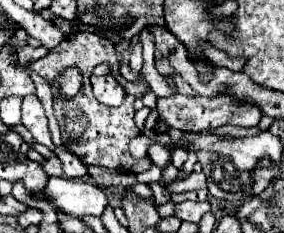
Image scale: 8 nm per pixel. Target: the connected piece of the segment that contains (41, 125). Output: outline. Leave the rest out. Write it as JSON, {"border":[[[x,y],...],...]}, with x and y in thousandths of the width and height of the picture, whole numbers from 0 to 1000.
{"border":[[[88,408],[81,416],[81,468],[74,468],[74,519],[81,536],[109,562],[116,597],[158,631],[173,631],[173,648],[194,639],[187,605],[180,605],[180,571],[165,545],[165,502],[151,476],[144,433],[130,425],[130,408]]]}

